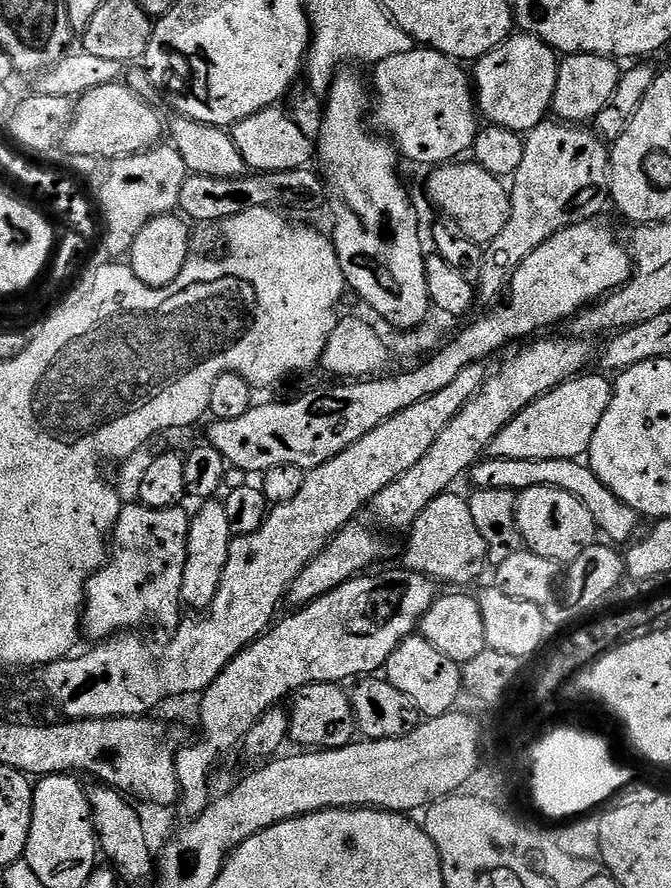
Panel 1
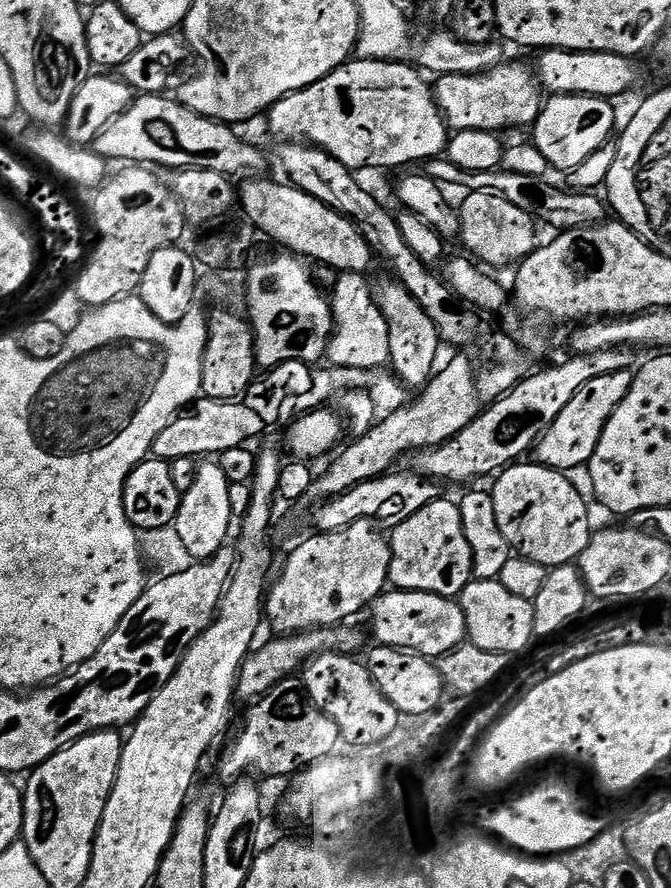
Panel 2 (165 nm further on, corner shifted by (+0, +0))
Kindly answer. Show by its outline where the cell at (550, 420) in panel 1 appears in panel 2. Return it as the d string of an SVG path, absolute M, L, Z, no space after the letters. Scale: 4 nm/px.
M631 371L615 372L602 378L594 378L594 382L586 382L586 386L582 386L582 390L578 390L578 394L570 398L566 410L562 410L562 414L554 418L544 435L536 441L535 463L565 474L571 473L571 468L583 469L598 446L598 438L602 438L602 430L606 430L606 422L610 422L610 414L614 414L622 398L626 398L632 378Z

